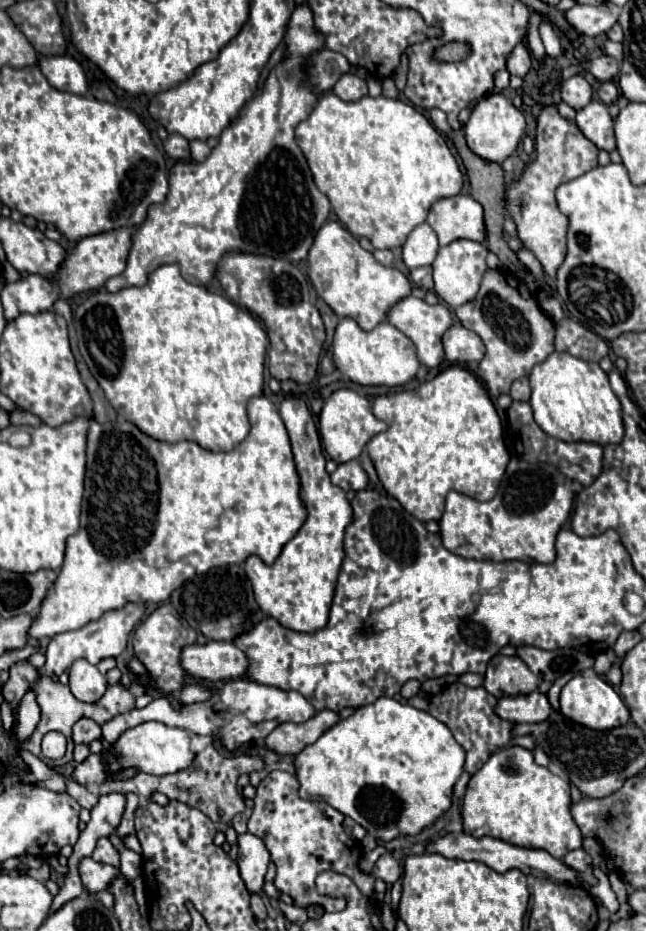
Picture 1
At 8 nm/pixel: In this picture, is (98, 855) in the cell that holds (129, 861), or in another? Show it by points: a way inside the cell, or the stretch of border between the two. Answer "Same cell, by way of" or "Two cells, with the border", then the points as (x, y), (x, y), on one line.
Two cells, with the border (108, 837), (108, 839), (112, 842), (112, 845), (118, 850), (118, 853), (120, 854), (120, 868)

